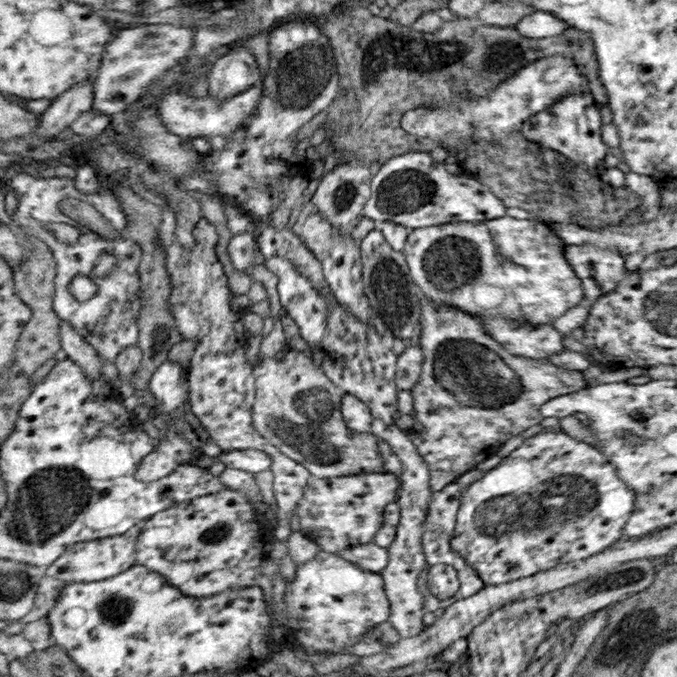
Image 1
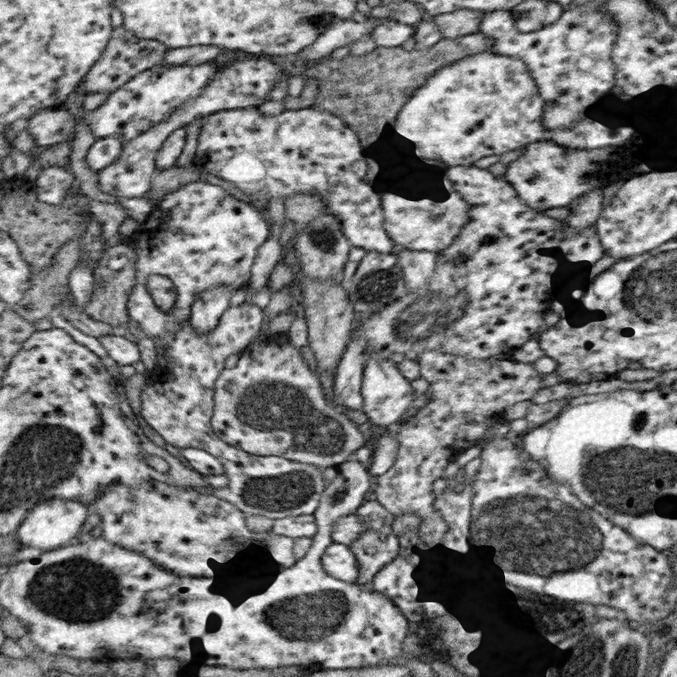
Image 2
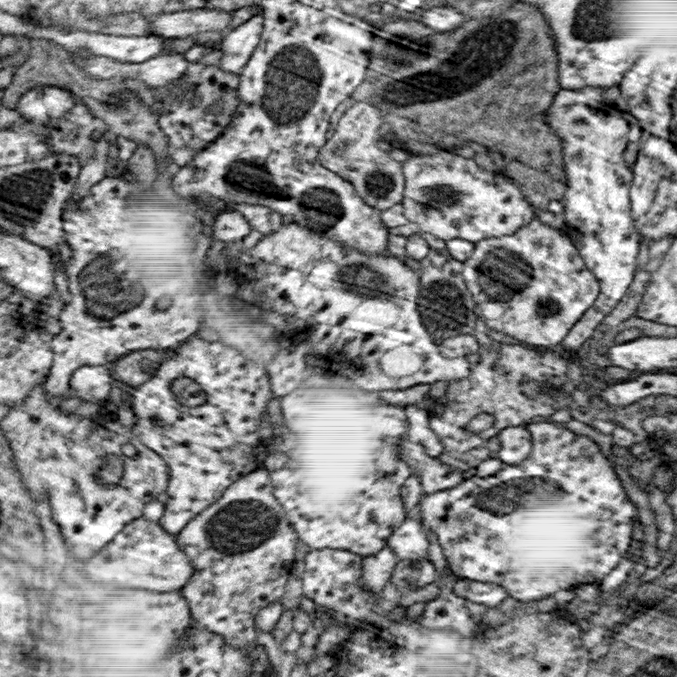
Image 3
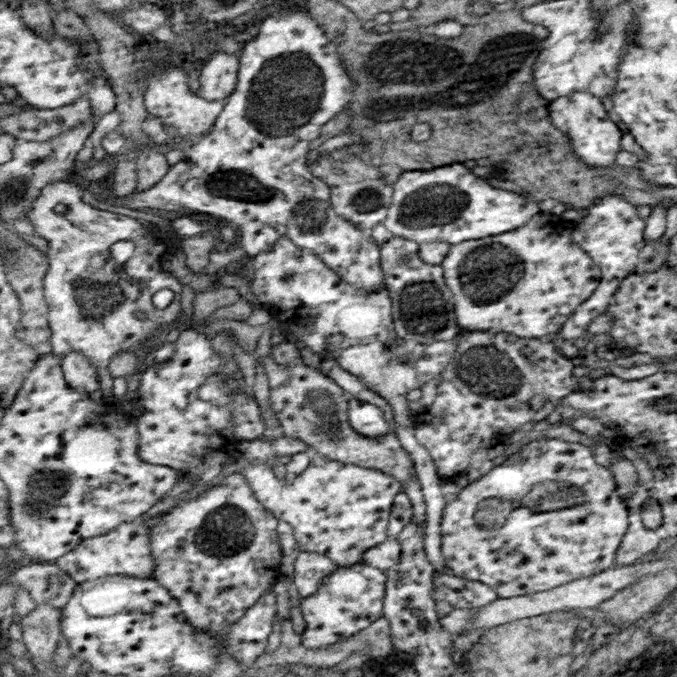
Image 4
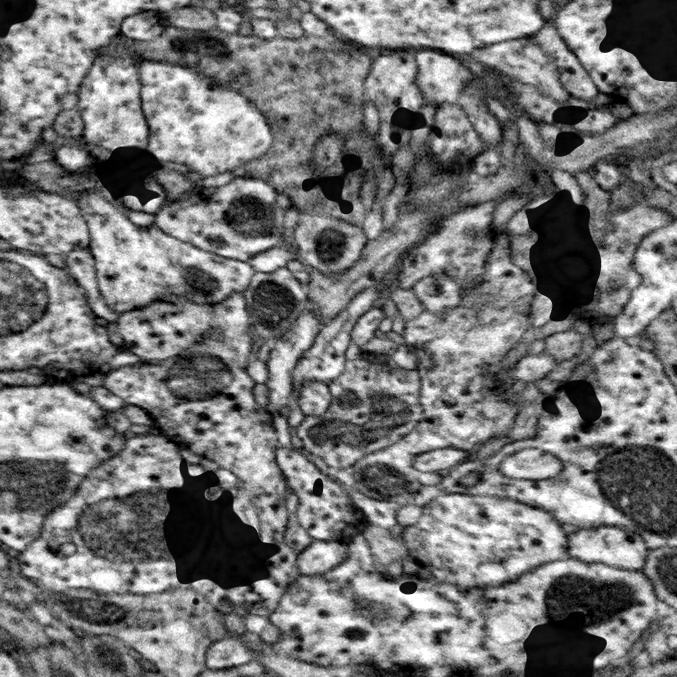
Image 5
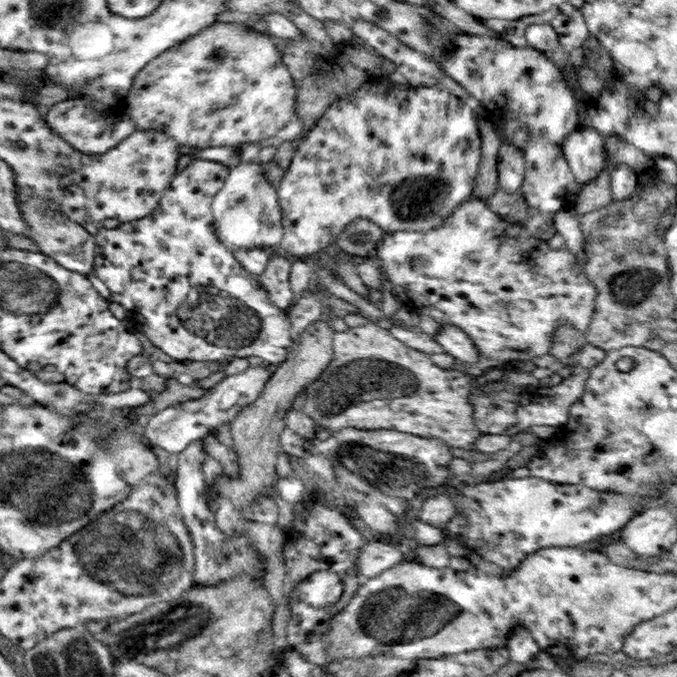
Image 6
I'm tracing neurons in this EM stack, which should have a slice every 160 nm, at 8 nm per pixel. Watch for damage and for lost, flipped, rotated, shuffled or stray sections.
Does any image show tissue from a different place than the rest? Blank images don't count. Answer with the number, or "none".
none

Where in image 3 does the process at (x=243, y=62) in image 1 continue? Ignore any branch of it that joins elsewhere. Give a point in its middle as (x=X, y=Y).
(x=237, y=48)

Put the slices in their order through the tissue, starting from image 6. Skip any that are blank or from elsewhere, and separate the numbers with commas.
6, 2, 5, 1, 4, 3

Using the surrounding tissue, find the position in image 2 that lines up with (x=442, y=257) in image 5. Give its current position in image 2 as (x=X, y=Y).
(x=216, y=236)

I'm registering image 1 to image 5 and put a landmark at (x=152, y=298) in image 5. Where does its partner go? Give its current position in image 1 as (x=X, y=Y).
(x=500, y=290)

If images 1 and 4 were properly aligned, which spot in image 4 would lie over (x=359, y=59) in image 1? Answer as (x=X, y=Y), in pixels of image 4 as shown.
(x=349, y=74)

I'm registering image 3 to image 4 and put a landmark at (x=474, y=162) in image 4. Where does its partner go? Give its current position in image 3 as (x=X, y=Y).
(x=470, y=153)

